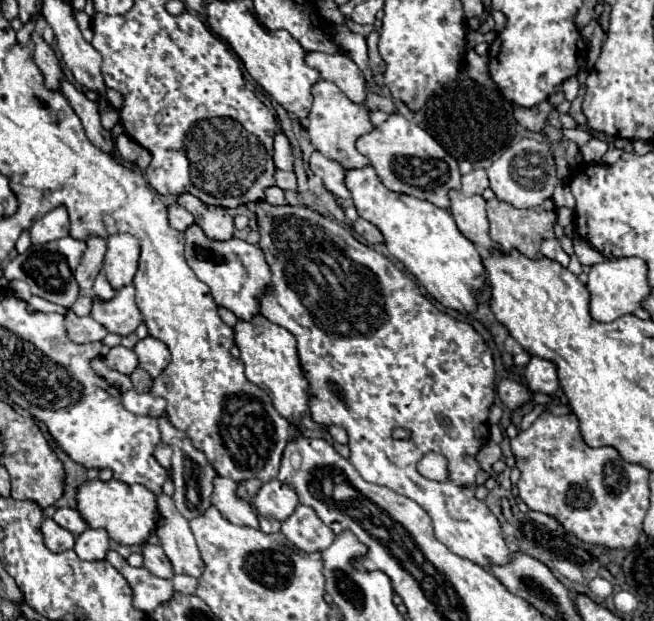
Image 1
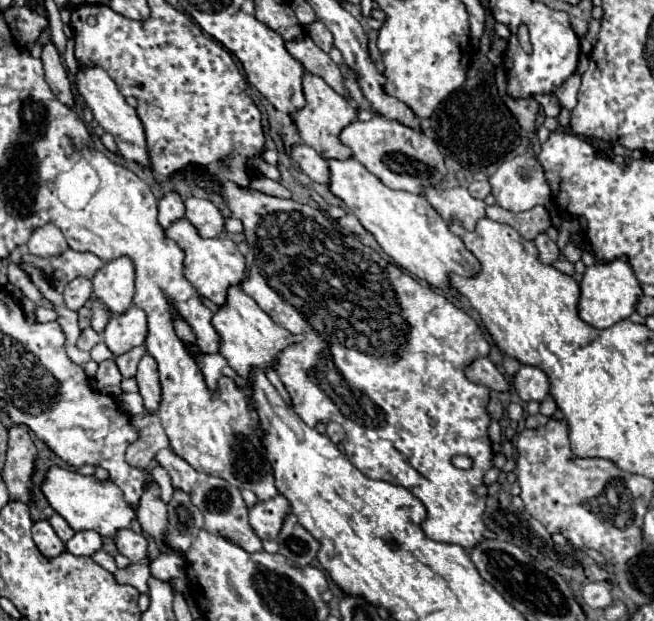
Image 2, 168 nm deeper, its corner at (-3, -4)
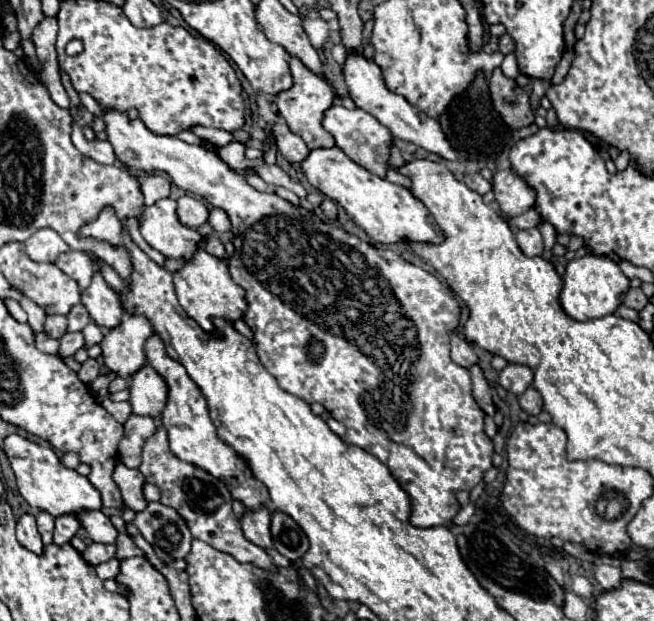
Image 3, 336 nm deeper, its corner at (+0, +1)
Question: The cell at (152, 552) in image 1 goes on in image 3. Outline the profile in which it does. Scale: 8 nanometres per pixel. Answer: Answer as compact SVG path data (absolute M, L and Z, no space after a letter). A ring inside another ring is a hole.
M84 511L78 515L78 521L82 523L82 527L86 529L92 541L108 543L108 545L116 543L118 531L102 511Z

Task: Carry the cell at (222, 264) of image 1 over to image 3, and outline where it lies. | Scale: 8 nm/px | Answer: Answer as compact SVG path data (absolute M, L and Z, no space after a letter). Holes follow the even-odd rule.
M162 199L158 203L154 203L152 207L146 207L146 213L144 213L144 219L140 221L140 233L142 237L156 249L160 251L164 257L168 259L176 259L176 261L190 261L190 257L194 257L194 251L202 249L218 259L224 259L226 257L226 251L224 251L224 245L218 237L210 237L210 235L202 235L200 231L196 229L190 229L190 227L184 227L180 221L178 221L178 215L176 215L176 201L174 199Z

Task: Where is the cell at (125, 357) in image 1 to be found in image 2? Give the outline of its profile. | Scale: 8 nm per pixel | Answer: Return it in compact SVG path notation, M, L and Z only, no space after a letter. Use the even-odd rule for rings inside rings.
M113 358L99 364L95 380L97 380L99 392L109 394L109 396L115 396L115 398L121 394L121 388L119 388L119 384L121 384L121 374L119 374L117 364L115 364Z

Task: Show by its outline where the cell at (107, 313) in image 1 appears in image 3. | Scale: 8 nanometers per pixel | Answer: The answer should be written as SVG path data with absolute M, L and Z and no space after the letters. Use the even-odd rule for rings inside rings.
M124 317L120 325L106 331L100 343L104 365L122 377L132 377L142 365L146 365L144 343L152 333L154 329L146 317Z

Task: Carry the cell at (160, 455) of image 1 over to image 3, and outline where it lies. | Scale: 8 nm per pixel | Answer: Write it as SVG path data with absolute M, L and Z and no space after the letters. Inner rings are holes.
M118 463L114 469L114 481L118 483L128 509L132 509L136 513L146 509L148 501L144 499L144 491L142 491L146 481L138 469L128 469L126 465Z

